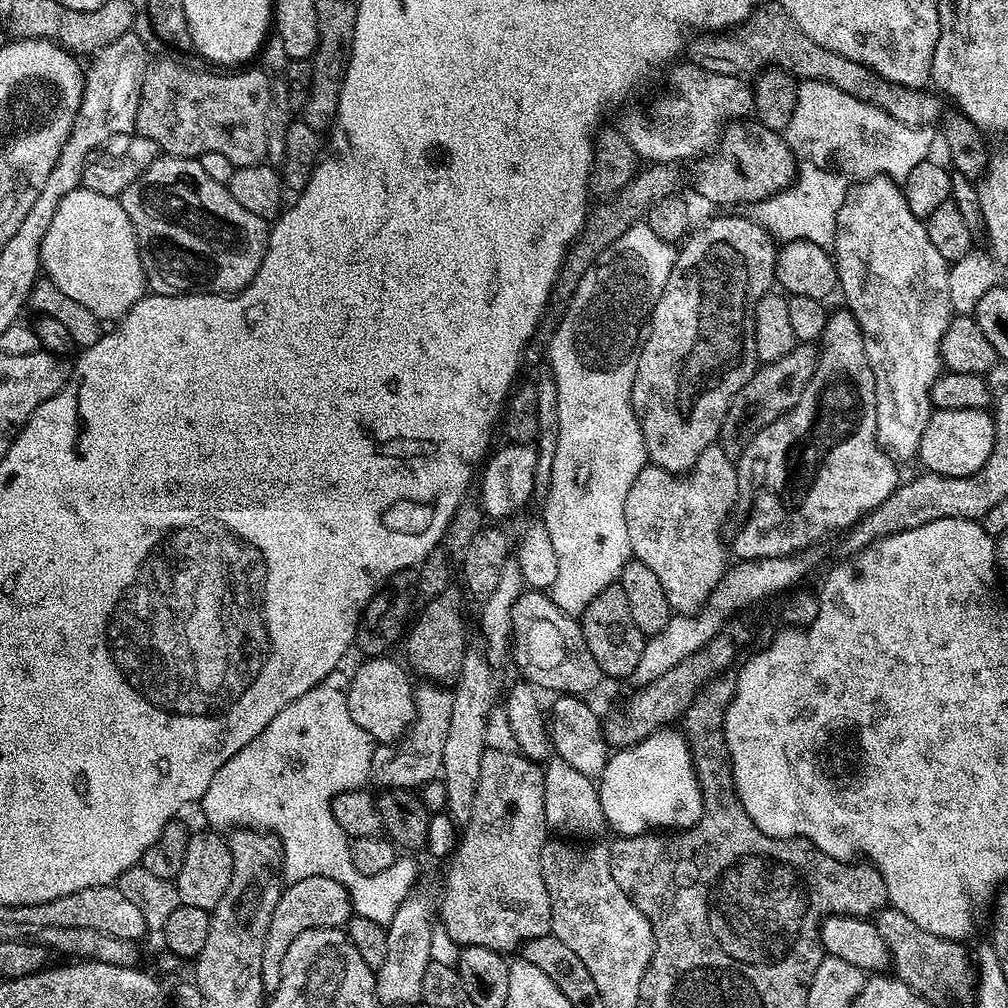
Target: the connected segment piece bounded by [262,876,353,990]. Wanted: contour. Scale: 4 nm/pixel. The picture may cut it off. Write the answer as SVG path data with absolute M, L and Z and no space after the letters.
M302 878L288 884L281 891L278 906L274 906L274 914L270 914L270 926L262 946L262 982L265 989L271 990L278 986L282 958L286 958L290 942L294 942L298 934L315 928L339 928L347 925L352 915L352 903L347 890L332 878Z

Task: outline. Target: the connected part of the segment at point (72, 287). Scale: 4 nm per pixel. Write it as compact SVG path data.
M83 186L66 194L58 204L58 214L42 238L40 267L66 298L86 306L101 322L119 320L146 295L138 242L126 210L117 197L94 194Z

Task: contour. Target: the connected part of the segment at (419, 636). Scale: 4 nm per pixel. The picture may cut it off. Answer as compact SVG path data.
M456 590L438 594L433 600L423 605L424 610L417 613L409 627L404 647L408 656L409 667L430 682L446 682L444 680L457 677L460 673L466 645L466 624L460 610L460 596Z

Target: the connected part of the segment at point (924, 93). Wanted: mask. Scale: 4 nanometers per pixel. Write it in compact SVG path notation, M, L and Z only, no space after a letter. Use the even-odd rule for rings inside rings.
M778 2L760 3L741 24L735 25L731 30L697 36L700 37L696 41L693 39L687 45L686 52L692 55L689 56L691 63L714 74L748 78L763 72L766 68L780 68L800 80L830 82L838 86L838 90L846 90L846 94L889 112L895 120L902 122L907 128L920 130L928 126L924 124L932 124L936 119L937 123L941 119L941 97L935 91L891 84L888 80L883 80L877 72L871 72L866 66L818 46L818 42L814 42L810 34L802 31L794 22L794 18L790 18L790 14L786 14L786 10Z

